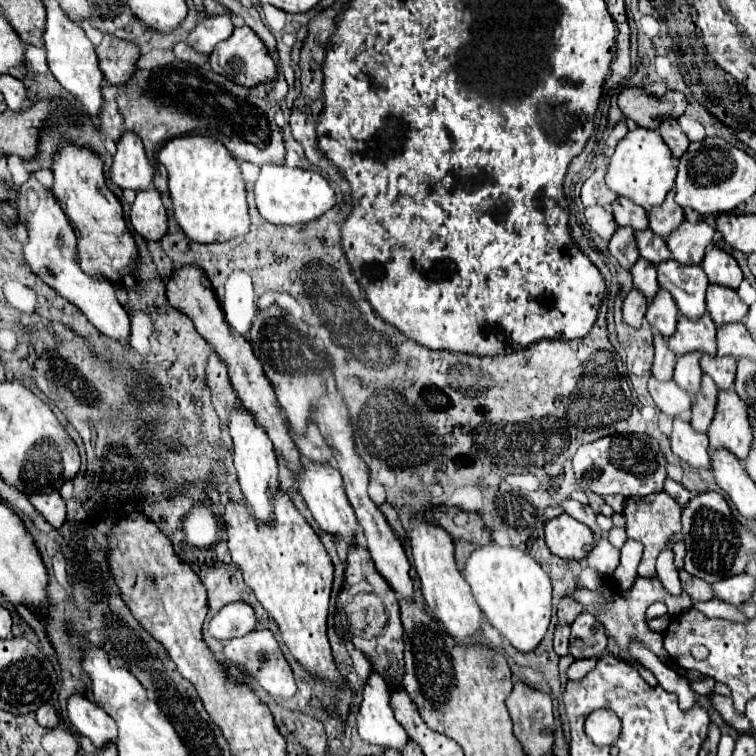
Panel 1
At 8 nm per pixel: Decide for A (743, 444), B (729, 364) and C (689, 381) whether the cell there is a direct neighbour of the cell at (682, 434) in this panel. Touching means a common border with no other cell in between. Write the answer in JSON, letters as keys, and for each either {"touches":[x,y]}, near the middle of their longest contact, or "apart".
{"A":{"touches":[708,441]},"B":"apart","C":"apart"}

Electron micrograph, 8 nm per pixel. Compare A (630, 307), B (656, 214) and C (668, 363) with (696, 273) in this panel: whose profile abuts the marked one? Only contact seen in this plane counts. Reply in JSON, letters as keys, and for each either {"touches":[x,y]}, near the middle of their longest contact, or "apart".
{"A":"apart","B":"apart","C":"apart"}

